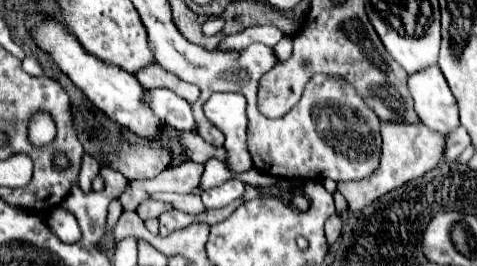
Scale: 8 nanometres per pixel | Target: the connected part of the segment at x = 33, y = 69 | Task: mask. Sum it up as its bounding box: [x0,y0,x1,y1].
[22,57,44,77]

